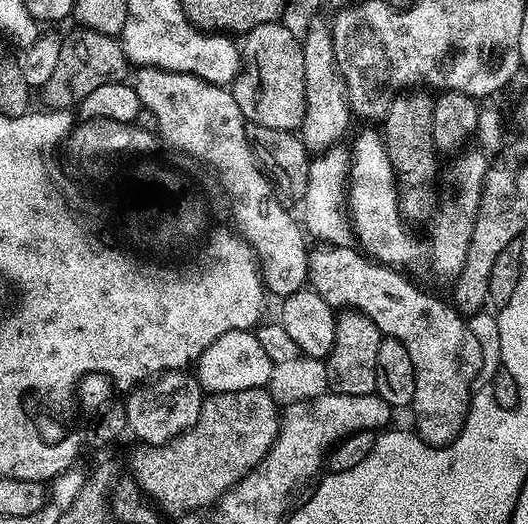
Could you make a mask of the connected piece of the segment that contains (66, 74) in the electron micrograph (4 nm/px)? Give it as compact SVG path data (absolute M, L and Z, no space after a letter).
M75 29L61 42L58 53L58 65L54 65L54 73L50 73L50 81L42 88L43 106L48 109L68 109L79 105L82 100L94 93L98 85L123 83L129 78L130 64L124 56L124 48L119 38L103 35L97 31Z

